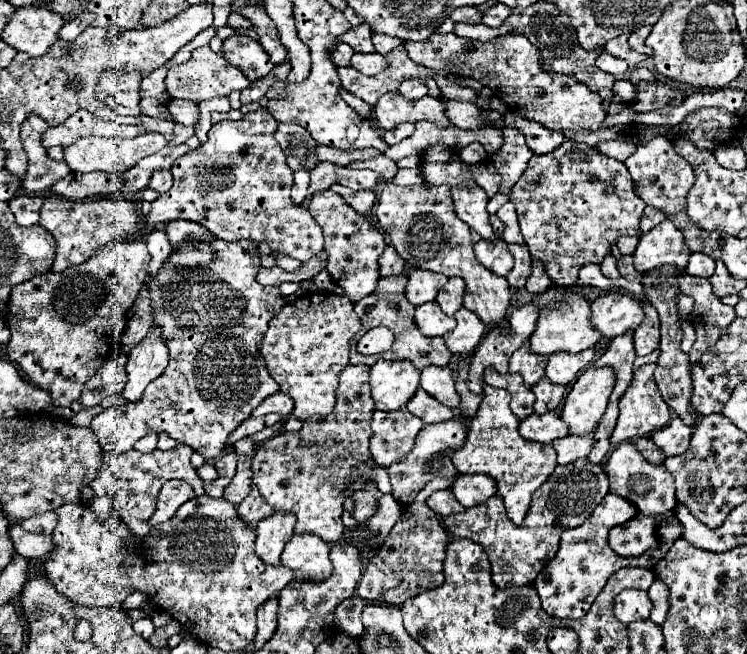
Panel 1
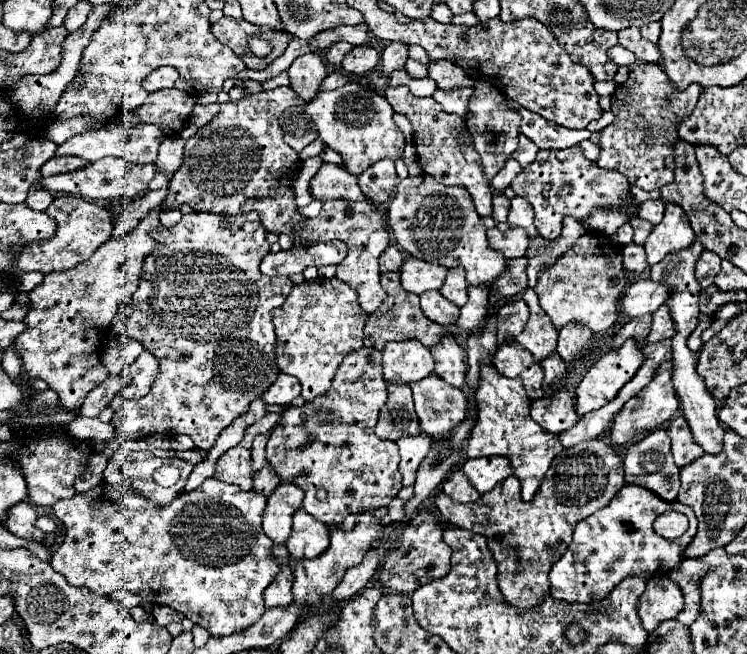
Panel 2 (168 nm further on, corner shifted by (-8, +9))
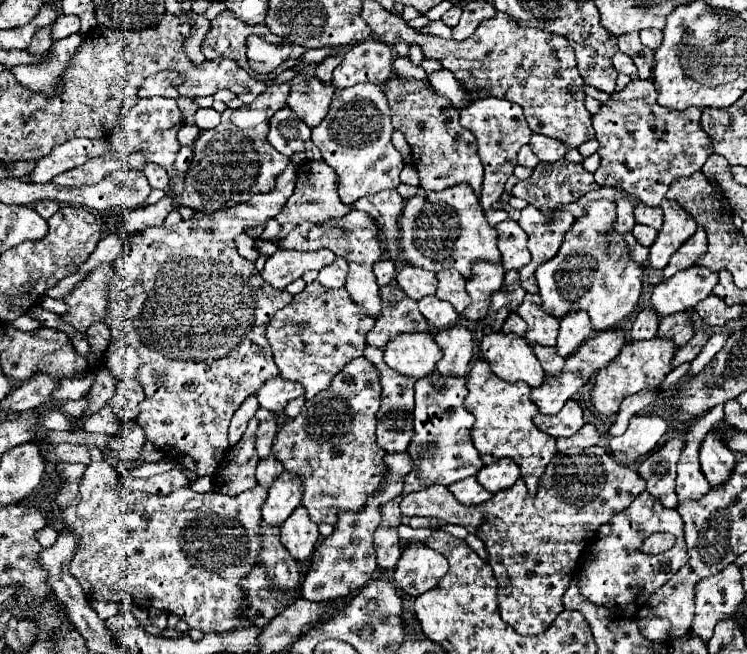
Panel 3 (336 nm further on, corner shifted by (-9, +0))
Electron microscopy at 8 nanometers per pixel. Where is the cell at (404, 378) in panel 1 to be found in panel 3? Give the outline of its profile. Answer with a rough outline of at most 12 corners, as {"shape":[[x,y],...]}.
{"shape":[[431,332],[397,334],[385,346],[385,364],[425,378],[441,360]]}

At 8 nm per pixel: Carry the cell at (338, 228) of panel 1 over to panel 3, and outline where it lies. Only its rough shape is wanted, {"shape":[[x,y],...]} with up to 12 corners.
{"shape":[[351,210],[325,226],[301,222],[279,248],[329,248],[349,262],[345,290],[373,318],[381,314],[373,264],[379,228]]}

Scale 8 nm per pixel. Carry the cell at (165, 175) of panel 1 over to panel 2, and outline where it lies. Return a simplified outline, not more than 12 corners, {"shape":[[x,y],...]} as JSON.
{"shape":[[166,137],[158,149],[156,165],[172,177],[182,165],[184,139]]}

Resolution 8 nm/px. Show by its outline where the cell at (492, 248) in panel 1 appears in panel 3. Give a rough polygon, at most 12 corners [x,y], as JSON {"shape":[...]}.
{"shape":[[513,220],[495,226],[505,270],[531,262],[527,234]]}

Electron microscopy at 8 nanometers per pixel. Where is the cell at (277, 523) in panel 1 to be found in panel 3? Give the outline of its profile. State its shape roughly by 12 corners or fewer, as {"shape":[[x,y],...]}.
{"shape":[[283,470],[261,506],[269,526],[281,526],[303,498],[303,482]]}

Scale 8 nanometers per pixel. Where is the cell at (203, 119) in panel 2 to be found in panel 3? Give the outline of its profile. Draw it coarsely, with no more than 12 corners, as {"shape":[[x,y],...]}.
{"shape":[[180,96],[177,105],[186,124],[195,124],[199,109],[191,98]]}

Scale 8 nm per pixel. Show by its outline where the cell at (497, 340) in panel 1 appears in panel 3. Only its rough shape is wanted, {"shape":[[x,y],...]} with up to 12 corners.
{"shape":[[511,312],[503,324],[505,334],[523,336],[525,322],[517,312]]}

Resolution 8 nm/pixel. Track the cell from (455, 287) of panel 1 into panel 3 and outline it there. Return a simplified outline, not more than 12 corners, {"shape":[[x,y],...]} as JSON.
{"shape":[[441,270],[437,298],[461,314],[471,302],[465,278],[457,270]]}

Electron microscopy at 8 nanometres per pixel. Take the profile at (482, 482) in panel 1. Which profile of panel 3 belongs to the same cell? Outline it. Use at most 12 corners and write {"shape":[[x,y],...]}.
{"shape":[[511,458],[483,466],[479,484],[491,494],[513,486],[519,468]]}

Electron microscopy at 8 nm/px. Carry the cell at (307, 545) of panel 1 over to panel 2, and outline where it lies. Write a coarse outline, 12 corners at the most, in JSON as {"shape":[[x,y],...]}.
{"shape":[[296,511],[286,541],[296,561],[316,559],[330,545],[328,525]]}

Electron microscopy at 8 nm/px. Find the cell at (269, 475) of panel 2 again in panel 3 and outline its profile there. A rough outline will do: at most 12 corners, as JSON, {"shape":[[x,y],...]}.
{"shape":[[261,458],[257,464],[257,482],[271,486],[283,466],[277,458]]}

